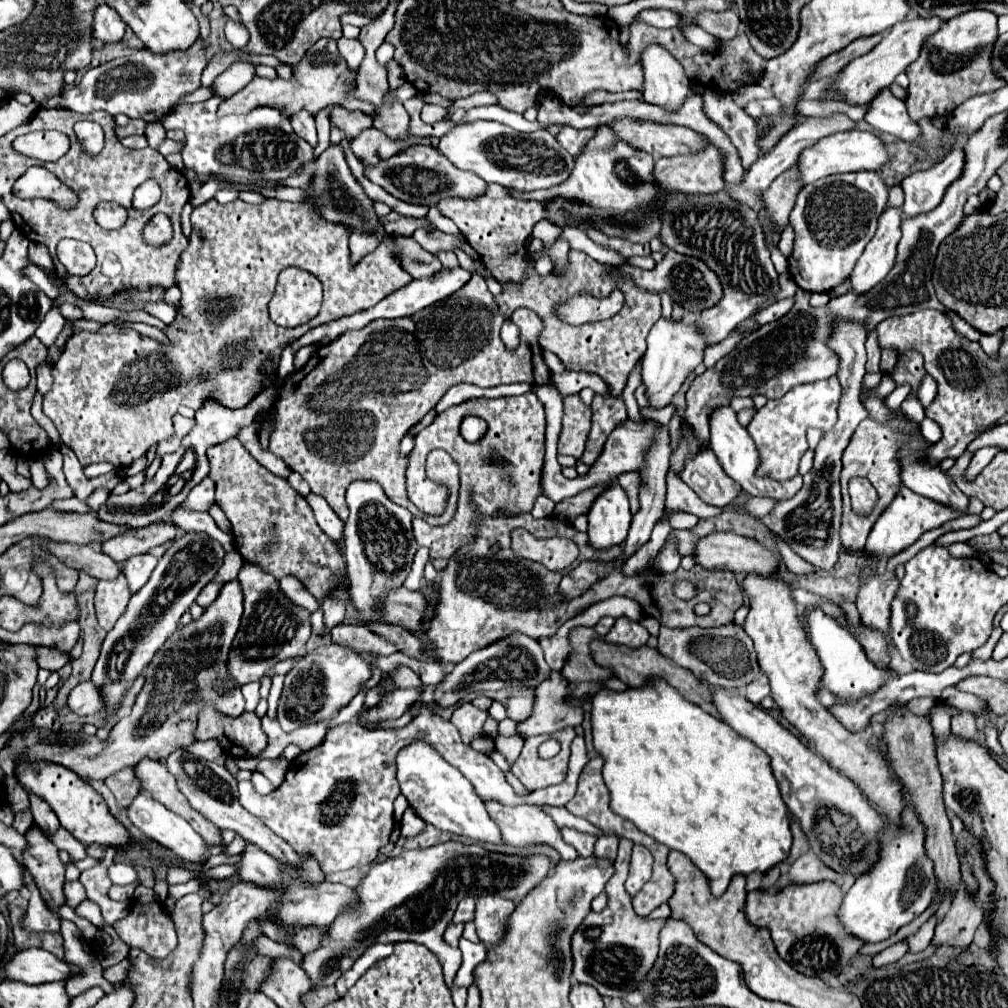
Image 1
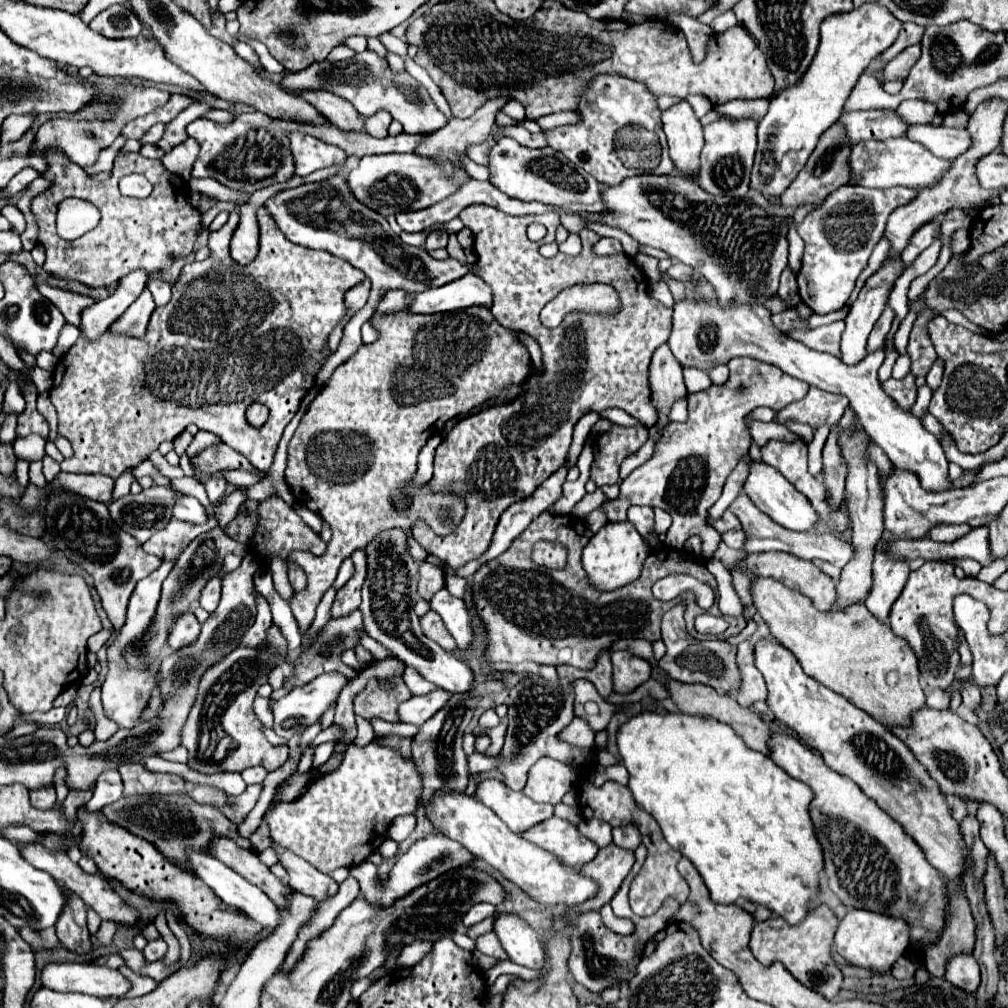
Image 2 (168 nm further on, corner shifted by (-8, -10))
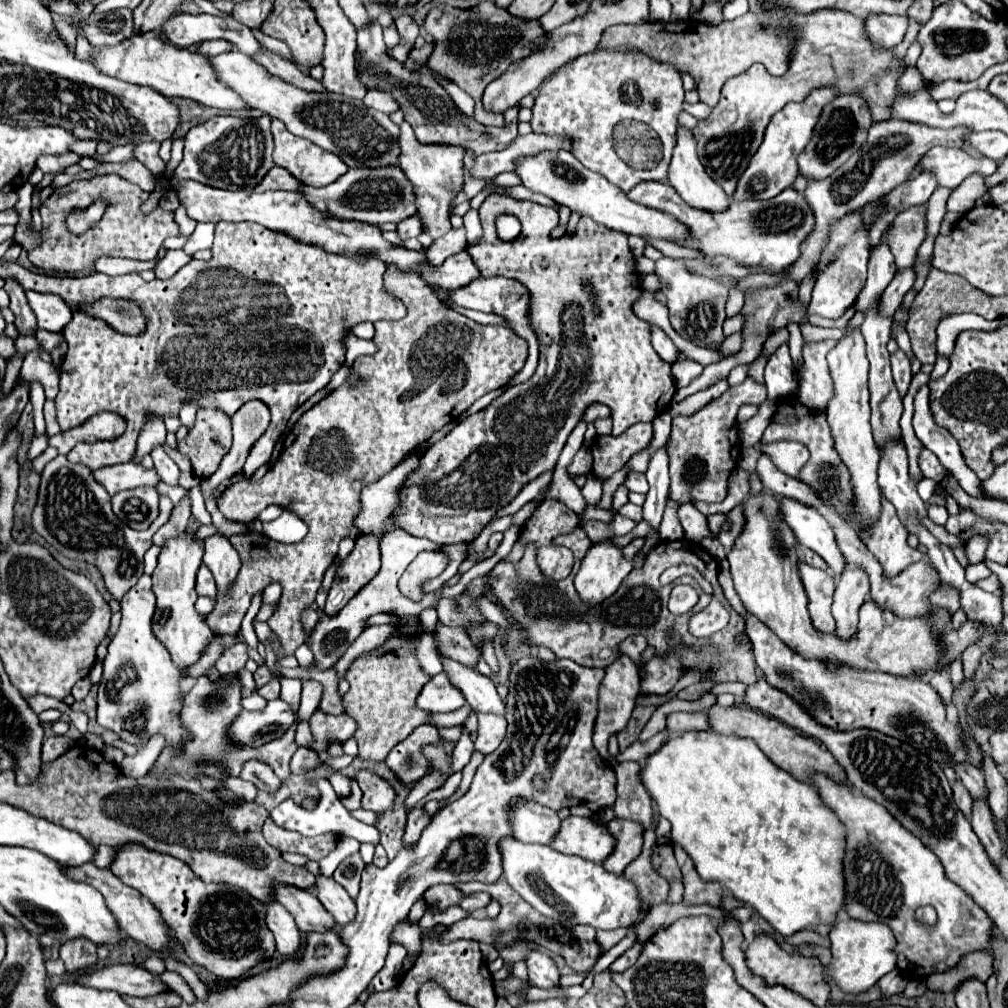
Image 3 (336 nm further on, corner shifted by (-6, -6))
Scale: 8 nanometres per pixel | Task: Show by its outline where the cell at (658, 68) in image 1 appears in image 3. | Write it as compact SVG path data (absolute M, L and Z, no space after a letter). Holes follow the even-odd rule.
M677 126L677 144L673 148L673 158L671 158L671 164L669 164L669 184L679 192L679 196L689 206L695 206L695 208L717 212L717 210L723 210L729 204L727 194L705 172L705 168L703 168L703 164L697 156L697 142L693 138L693 132L685 126Z

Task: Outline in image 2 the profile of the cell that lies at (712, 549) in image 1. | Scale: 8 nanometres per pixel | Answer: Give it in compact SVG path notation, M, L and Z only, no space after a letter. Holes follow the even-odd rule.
M759 552L759 554L749 554L745 560L743 560L743 570L749 572L749 574L757 574L757 576L771 576L771 578L777 578L781 580L785 586L793 588L793 590L799 590L801 594L809 596L813 606L819 610L819 612L831 612L833 610L833 604L835 604L835 582L823 574L813 562L809 560L803 560L803 558L795 558L793 554L787 554L787 552Z

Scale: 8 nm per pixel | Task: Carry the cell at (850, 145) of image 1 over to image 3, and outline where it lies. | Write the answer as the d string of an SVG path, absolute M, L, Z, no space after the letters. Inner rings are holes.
M933 146L927 154L923 154L917 162L921 174L933 174L939 186L957 188L969 174L981 172L985 176L997 170L997 162L989 158L971 158L961 148L947 148L947 146Z

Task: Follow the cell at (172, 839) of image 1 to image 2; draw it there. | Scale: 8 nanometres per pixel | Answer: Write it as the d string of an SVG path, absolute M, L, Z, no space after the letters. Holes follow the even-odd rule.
M197 850L187 852L189 856L189 866L191 870L229 906L235 906L239 910L243 910L247 916L251 916L255 922L259 922L263 928L267 930L275 930L279 926L279 908L267 898L267 894L263 894L263 890L259 890L257 886L253 886L251 882L243 880L243 876L239 876L237 872L233 872L231 868L227 868L223 862L219 862L215 856L209 854L199 854Z

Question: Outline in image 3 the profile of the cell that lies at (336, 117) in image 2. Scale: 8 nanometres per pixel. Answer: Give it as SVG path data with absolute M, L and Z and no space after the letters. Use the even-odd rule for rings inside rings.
M263 50L261 54L257 54L257 58L253 58L255 62L259 62L261 66L265 66L273 76L281 78L287 84L293 84L301 90L309 90L309 92L325 92L321 80L311 78L309 74L303 74L293 62L285 60L285 58L275 58L277 54L269 54L267 50Z

